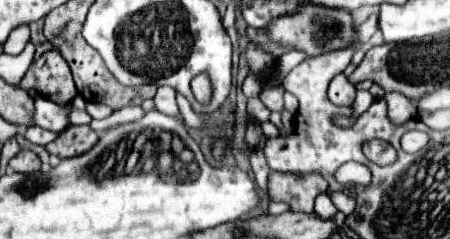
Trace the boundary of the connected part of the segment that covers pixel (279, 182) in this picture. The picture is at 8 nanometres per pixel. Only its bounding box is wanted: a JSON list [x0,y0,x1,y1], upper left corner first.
[268,172,328,212]

